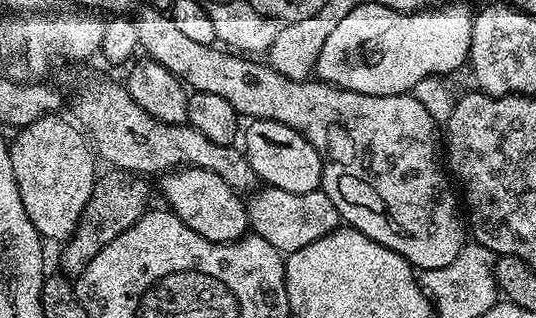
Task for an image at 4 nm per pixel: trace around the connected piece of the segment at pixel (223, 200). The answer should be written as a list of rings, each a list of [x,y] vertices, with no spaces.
[[[187,166],[172,171],[160,179],[164,205],[199,236],[212,242],[236,242],[246,237],[249,230],[249,212],[242,195],[231,189],[227,180],[215,172]]]

